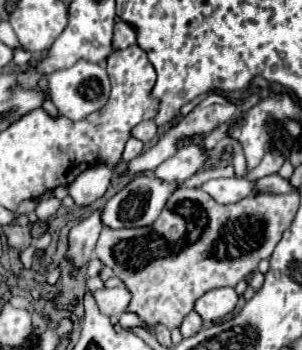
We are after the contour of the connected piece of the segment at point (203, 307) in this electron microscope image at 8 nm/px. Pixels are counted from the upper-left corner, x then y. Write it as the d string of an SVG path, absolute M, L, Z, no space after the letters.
M219 287L211 289L195 301L195 311L201 315L205 323L213 323L215 319L225 317L237 305L237 293L233 287Z

